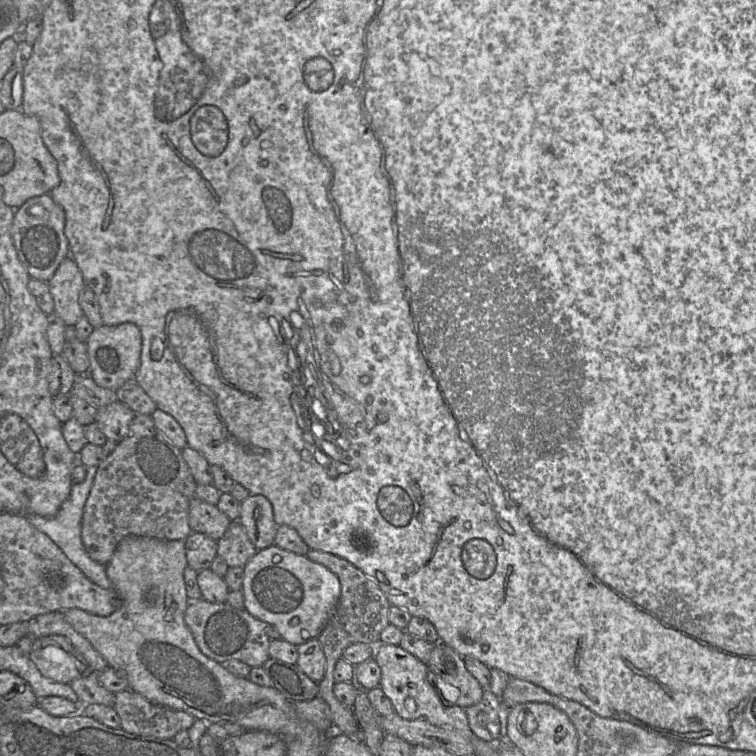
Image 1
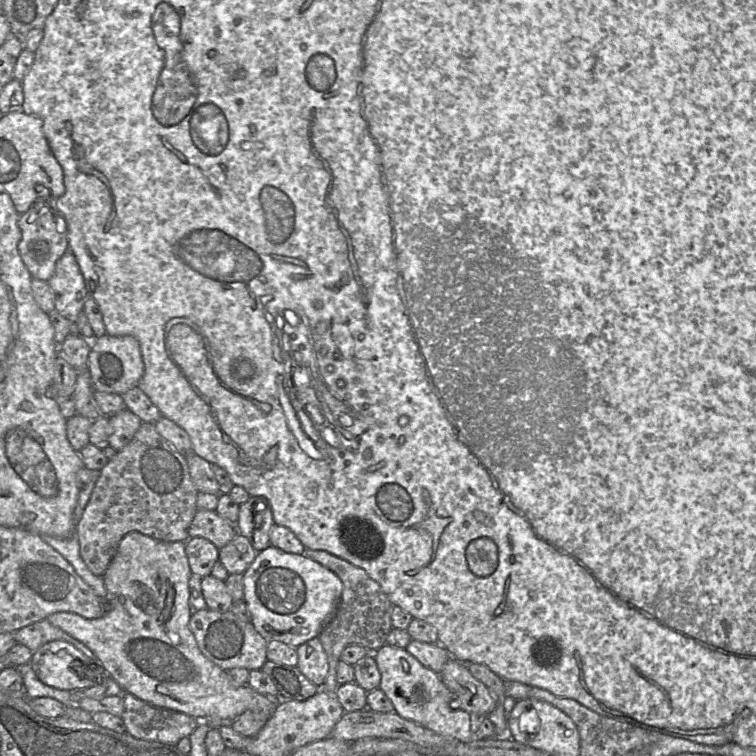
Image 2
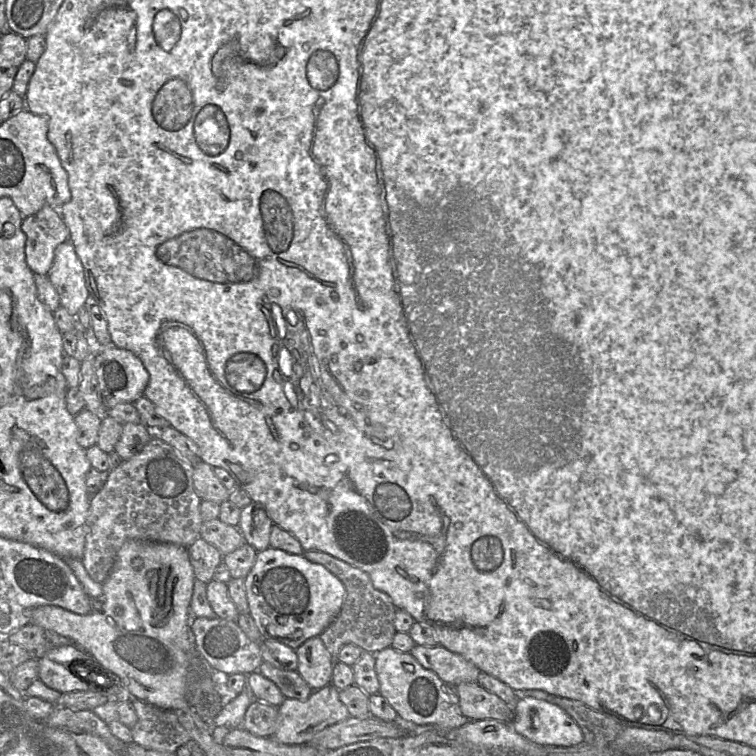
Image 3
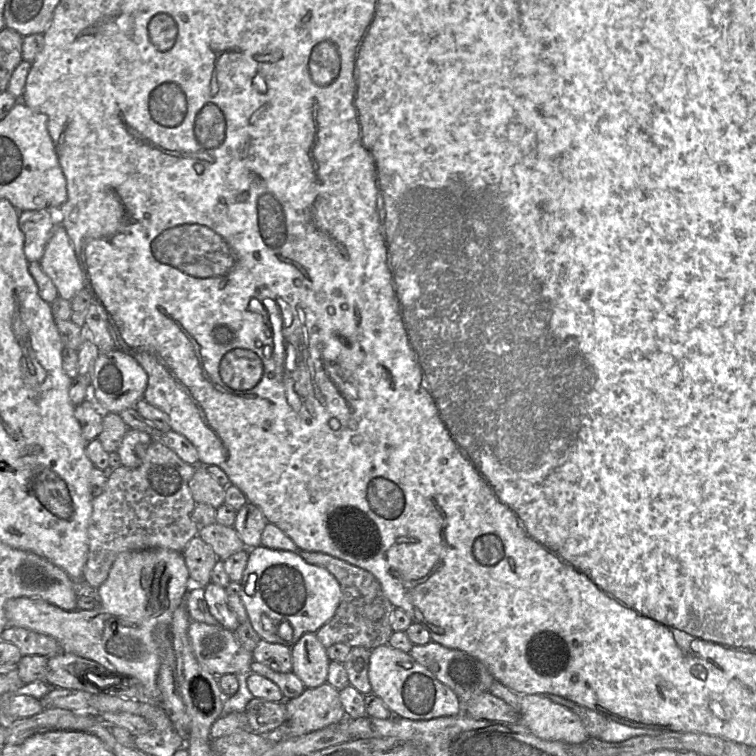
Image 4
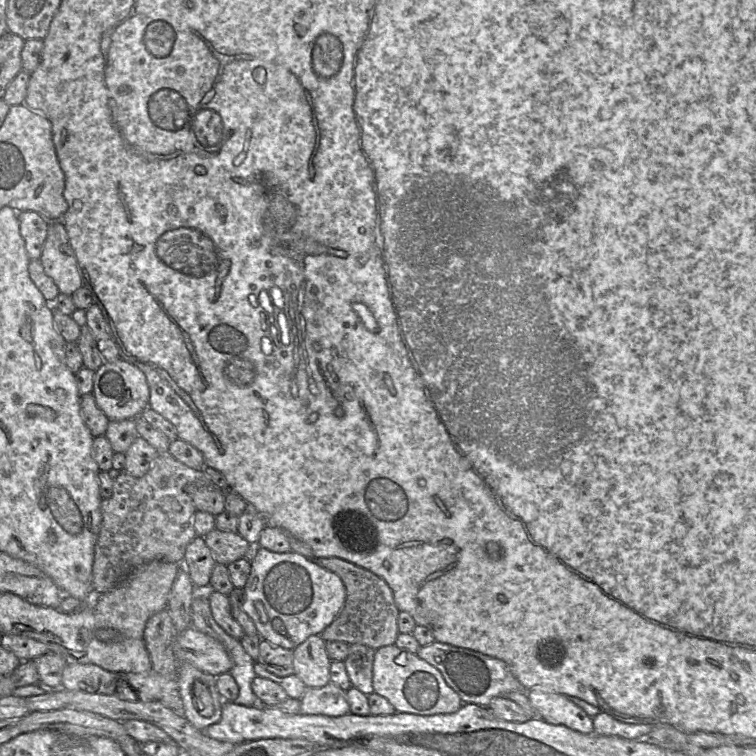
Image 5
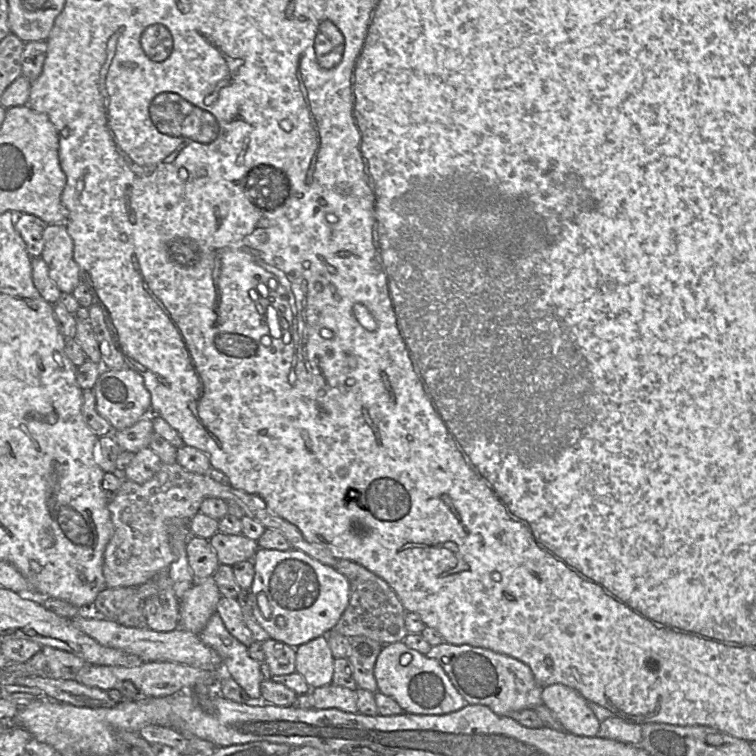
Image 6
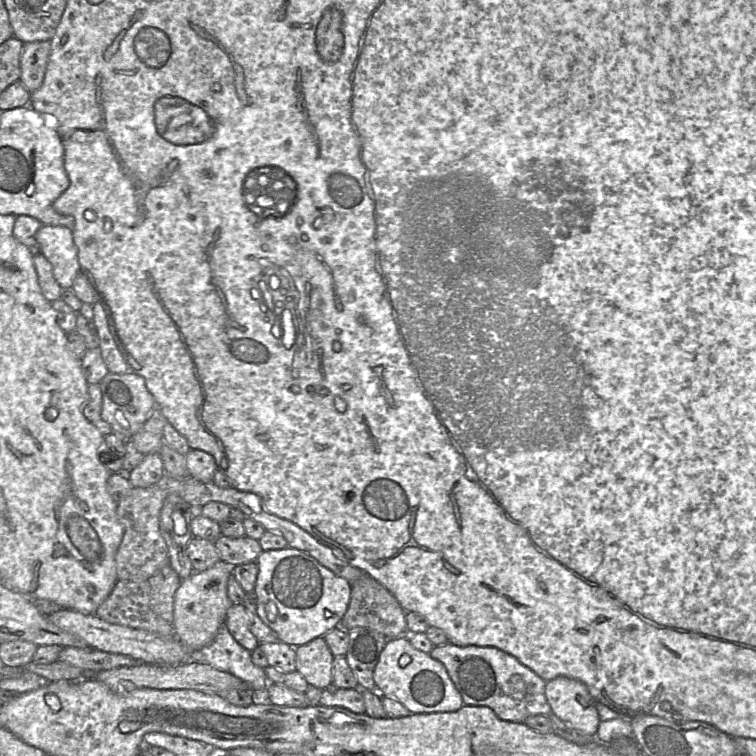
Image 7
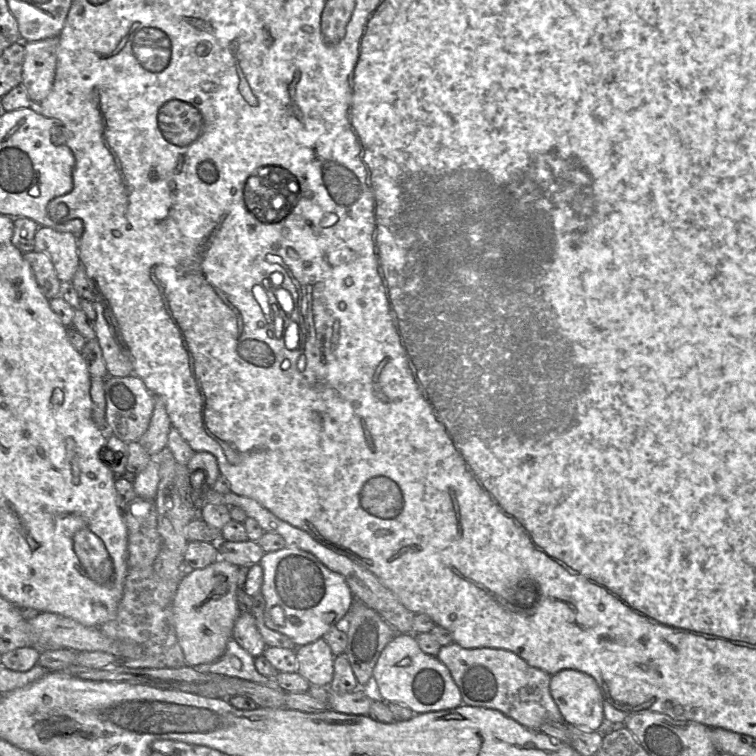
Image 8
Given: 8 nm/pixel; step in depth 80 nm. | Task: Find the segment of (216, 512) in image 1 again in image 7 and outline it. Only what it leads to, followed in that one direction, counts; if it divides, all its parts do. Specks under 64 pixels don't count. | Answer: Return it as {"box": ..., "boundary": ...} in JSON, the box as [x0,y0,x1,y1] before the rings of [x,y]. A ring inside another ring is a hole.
{"box":[215,534,263,566],"boundary":[[[222,534],[215,540],[220,559],[232,566],[255,562],[263,549],[258,540],[244,535],[241,538],[229,538]]]}

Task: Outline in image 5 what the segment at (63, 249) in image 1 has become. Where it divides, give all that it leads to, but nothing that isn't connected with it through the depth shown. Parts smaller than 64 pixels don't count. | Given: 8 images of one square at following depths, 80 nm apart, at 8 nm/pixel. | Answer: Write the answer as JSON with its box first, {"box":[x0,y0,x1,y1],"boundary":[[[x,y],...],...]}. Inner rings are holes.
{"box":[18,211,49,260],"boundary":[[[34,211],[18,212],[19,230],[30,260],[39,259],[47,237],[49,221]]]}

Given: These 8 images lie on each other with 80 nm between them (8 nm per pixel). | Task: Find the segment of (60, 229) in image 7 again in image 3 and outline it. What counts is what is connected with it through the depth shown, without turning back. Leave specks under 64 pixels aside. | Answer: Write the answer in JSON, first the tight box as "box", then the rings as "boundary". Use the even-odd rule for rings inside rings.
{"box":[47,239,88,316],"boundary":[[[69,239],[56,247],[47,277],[59,294],[60,306],[72,316],[88,304],[83,265]]]}

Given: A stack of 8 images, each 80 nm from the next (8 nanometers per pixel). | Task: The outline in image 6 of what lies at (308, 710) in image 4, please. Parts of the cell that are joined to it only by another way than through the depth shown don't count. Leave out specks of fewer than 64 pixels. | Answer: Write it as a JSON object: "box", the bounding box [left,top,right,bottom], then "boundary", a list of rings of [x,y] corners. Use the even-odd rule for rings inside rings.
{"box":[310,683,358,713],"boundary":[[[330,683],[326,686],[313,688],[310,693],[315,709],[337,708],[350,713],[358,712],[355,690]]]}

